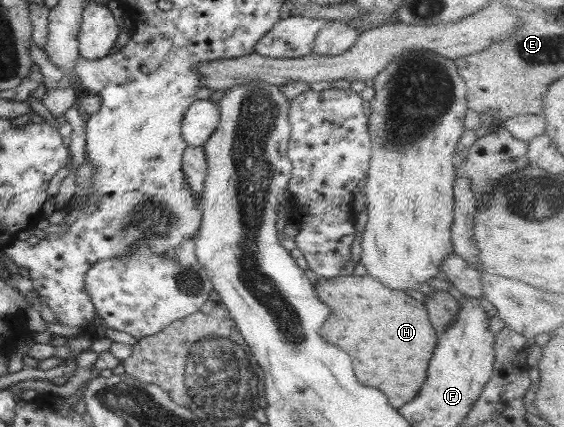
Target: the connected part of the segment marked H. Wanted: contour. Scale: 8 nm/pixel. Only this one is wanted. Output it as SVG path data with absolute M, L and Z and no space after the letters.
M340 274L331 279L321 277L318 278L315 288L320 296L319 299L324 304L328 304L332 312L326 324L322 324L320 336L330 344L340 346L352 356L354 372L360 384L382 390L388 396L392 408L400 408L406 402L410 402L420 392L420 386L426 380L426 368L428 368L428 362L432 358L432 352L438 340L436 330L432 330L430 326L426 306L410 298L404 291L396 292L396 290L386 288L382 282L368 274L364 276Z

